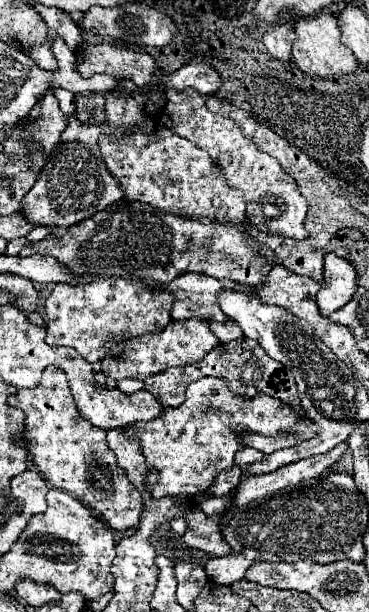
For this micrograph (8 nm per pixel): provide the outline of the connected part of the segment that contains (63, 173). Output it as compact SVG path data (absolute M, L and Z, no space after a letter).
M70 116L70 124L62 132L62 142L58 148L54 148L36 184L22 200L20 214L28 224L46 228L70 228L122 198L122 190L102 164L98 152L100 132L100 126L82 126L74 120L74 116Z

